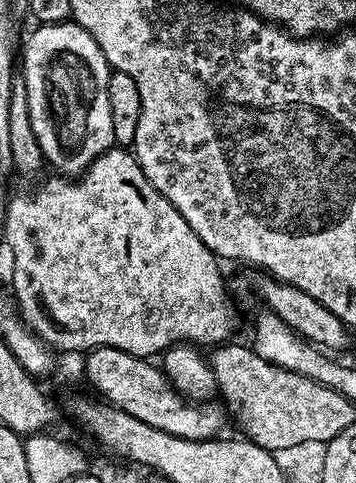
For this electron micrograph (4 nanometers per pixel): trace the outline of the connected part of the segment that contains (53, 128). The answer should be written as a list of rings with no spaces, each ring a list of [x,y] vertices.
[[[75,21],[60,22],[54,26],[36,27],[37,31],[30,36],[25,42],[25,50],[23,46],[23,77],[25,79],[25,87],[27,88],[27,112],[31,112],[31,129],[35,132],[35,140],[39,140],[39,148],[43,152],[46,163],[50,167],[54,166],[56,173],[61,176],[80,176],[85,173],[91,163],[97,157],[104,154],[106,150],[114,145],[113,133],[111,132],[111,100],[109,99],[109,76],[111,67],[109,61],[103,56],[103,52],[99,48],[99,44],[95,44],[95,40],[91,40],[91,32],[87,32]]]

